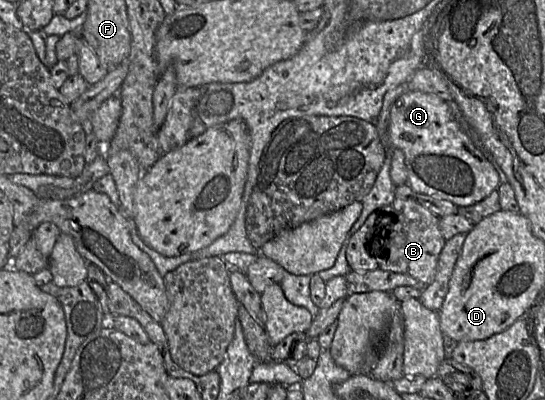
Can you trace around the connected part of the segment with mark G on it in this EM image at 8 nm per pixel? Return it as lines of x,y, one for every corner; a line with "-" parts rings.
406,90
398,97
390,109
389,142
393,148
403,152
408,172
407,185
417,193
465,207
485,199
501,183
493,165
455,120
449,104
435,94

